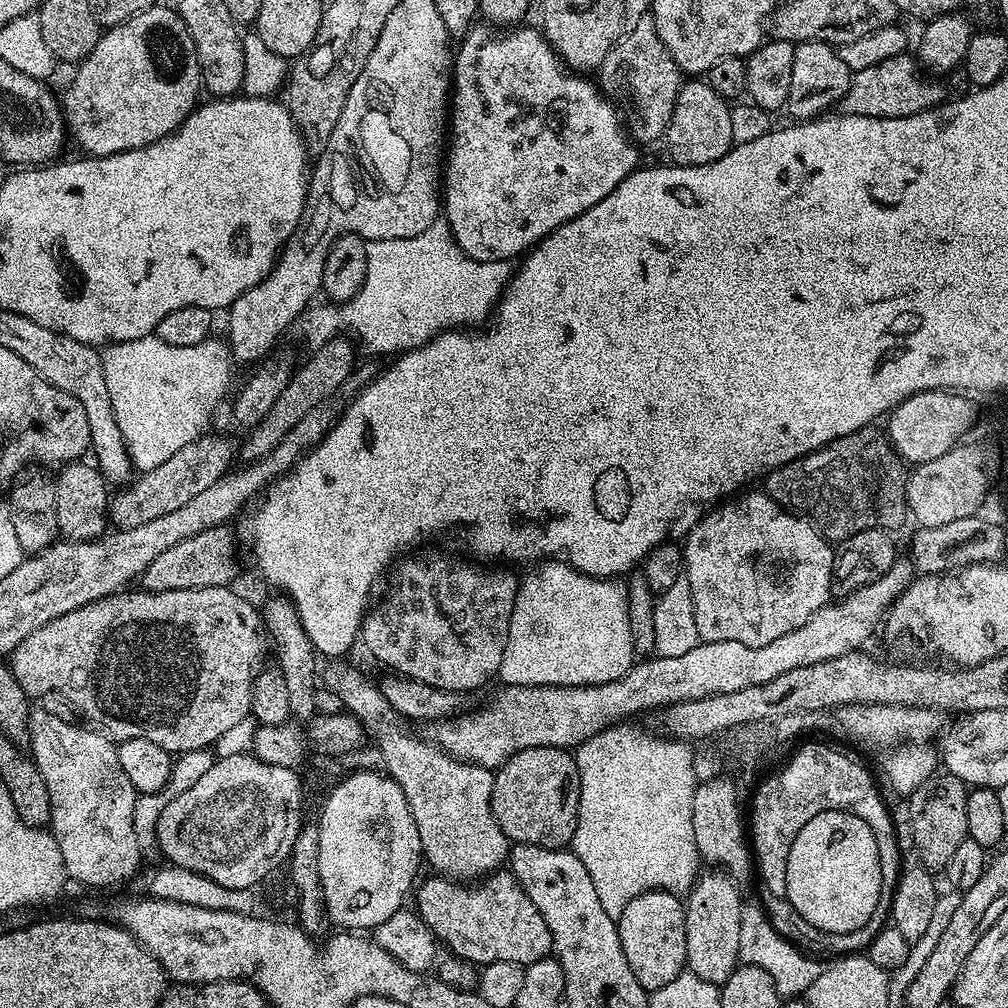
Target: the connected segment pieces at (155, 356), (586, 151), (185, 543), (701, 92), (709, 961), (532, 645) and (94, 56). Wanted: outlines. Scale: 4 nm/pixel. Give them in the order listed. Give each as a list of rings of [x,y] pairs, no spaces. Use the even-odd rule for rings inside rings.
[[[155,334],[134,338],[130,342],[110,344],[103,349],[106,387],[110,390],[110,402],[114,402],[114,414],[118,418],[118,430],[122,430],[124,444],[132,459],[133,469],[141,473],[162,466],[168,458],[174,458],[178,450],[190,446],[209,431],[208,423],[224,395],[232,388],[232,364],[234,357],[223,339],[209,338],[198,346],[170,346]]]
[[[487,22],[473,23],[470,31],[459,41],[460,48],[458,44],[454,52],[454,87],[450,92],[450,143],[446,148],[446,167],[442,172],[442,216],[448,221],[457,246],[469,258],[478,262],[515,261],[549,236],[558,225],[581,216],[586,210],[590,210],[590,206],[602,202],[602,198],[609,196],[641,163],[639,150],[624,133],[624,124],[620,121],[615,106],[604,100],[608,98],[598,87],[597,81],[569,68],[556,55],[539,27],[524,27],[497,30]]]
[[[221,526],[202,530],[202,534],[194,534],[194,538],[186,538],[178,542],[178,546],[170,546],[170,550],[158,554],[158,558],[146,566],[142,577],[143,587],[149,592],[165,592],[231,585],[231,580],[236,576],[236,536],[230,529]]]
[[[685,79],[674,102],[674,114],[668,123],[668,131],[662,137],[663,143],[668,143],[668,156],[672,159],[669,161],[682,168],[718,162],[718,158],[725,156],[734,147],[731,136],[731,112],[729,101],[714,91],[707,79]]]
[[[720,870],[697,875],[696,885],[687,893],[684,904],[686,918],[687,971],[711,984],[722,986],[738,967],[738,933],[742,927],[742,910],[737,881]]]
[[[544,562],[536,570],[523,577],[516,590],[499,683],[585,688],[626,675],[634,663],[627,583],[588,576],[567,562]]]
[[[154,6],[118,26],[107,29],[94,46],[94,50],[90,50],[87,58],[79,61],[76,70],[77,72],[72,76],[72,85],[69,86],[68,93],[62,96],[62,111],[67,131],[70,133],[71,143],[73,140],[84,151],[81,153],[88,156],[113,156],[119,152],[129,152],[135,148],[145,148],[148,144],[158,142],[163,136],[172,135],[179,128],[180,123],[191,114],[193,108],[197,107],[198,101],[201,99],[201,97],[199,98],[200,92],[202,93],[200,63],[194,46],[194,38],[190,38],[190,30],[186,30],[186,22],[182,22],[179,11],[175,7],[160,8],[160,6]]]

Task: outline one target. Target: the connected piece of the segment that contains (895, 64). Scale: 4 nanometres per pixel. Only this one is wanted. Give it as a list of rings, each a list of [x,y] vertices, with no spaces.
[[[905,54],[886,58],[886,62],[878,62],[878,66],[866,66],[866,70],[853,72],[848,92],[840,99],[839,111],[845,116],[906,118],[910,114],[936,107],[945,99],[943,86],[927,80],[932,78],[925,75],[921,65],[910,57],[911,55]]]

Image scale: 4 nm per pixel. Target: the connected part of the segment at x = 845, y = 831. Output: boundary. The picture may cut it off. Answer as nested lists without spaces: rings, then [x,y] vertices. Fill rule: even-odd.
[[[826,812],[798,831],[786,867],[785,897],[818,930],[834,934],[864,928],[878,906],[882,873],[874,830],[848,812]]]

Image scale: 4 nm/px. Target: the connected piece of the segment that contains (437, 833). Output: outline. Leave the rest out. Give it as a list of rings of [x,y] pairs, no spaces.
[[[332,658],[322,668],[323,687],[334,690],[342,698],[345,709],[359,720],[365,733],[376,739],[375,751],[383,771],[392,777],[393,782],[406,794],[410,814],[414,814],[414,826],[418,826],[418,838],[422,842],[422,856],[432,867],[433,873],[447,876],[457,882],[476,882],[497,871],[500,864],[509,859],[510,841],[508,835],[498,826],[492,813],[492,777],[493,769],[483,768],[477,764],[465,764],[455,760],[452,755],[433,744],[431,739],[415,736],[411,732],[409,721],[393,710],[390,702],[380,692],[375,683],[371,684],[358,669],[344,658]]]

